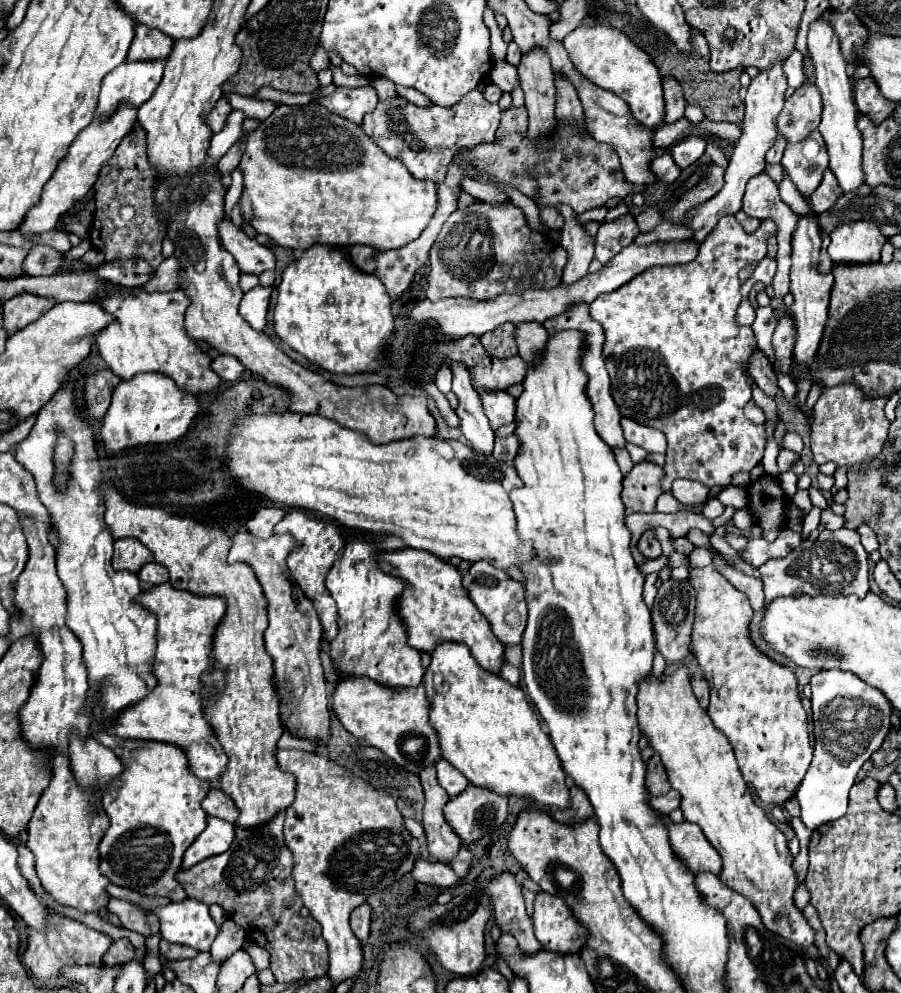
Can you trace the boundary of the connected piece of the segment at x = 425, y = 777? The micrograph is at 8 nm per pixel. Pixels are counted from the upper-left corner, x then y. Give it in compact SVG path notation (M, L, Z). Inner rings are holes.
M432 765L420 771L420 781L426 795L422 825L428 839L428 851L436 861L450 865L452 859L458 855L460 839L456 837L456 833L452 833L450 825L446 825L444 815L442 815L442 809L448 803L448 795L438 785L436 769Z

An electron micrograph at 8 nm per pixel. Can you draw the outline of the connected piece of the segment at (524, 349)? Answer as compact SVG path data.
M534 321L516 323L514 339L516 339L518 353L522 359L532 357L532 353L536 353L536 349L544 349L544 337L548 337L548 331L544 329L544 325L534 323Z

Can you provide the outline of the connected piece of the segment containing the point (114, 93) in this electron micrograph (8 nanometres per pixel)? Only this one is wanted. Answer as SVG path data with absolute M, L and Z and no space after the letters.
M140 61L140 63L122 63L112 73L108 73L102 81L100 101L96 107L96 115L108 115L116 111L120 103L142 105L152 97L154 89L162 79L164 61Z

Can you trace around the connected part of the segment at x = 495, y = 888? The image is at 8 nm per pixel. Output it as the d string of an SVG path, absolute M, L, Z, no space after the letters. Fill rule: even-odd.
M512 873L498 875L490 885L488 893L494 907L494 921L502 933L510 933L518 941L518 949L524 955L538 953L542 947L534 937L530 917L524 907L524 897L520 885Z

